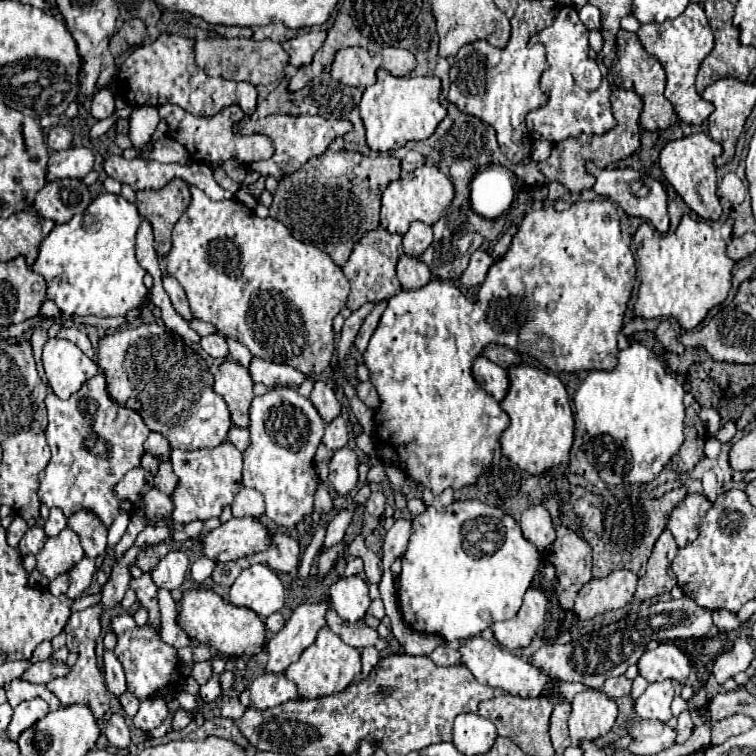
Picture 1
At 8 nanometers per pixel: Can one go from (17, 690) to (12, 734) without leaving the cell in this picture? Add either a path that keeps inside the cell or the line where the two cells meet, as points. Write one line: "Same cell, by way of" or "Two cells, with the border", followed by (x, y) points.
Two cells, with the border (13, 708), (16, 708), (24, 701), (38, 696), (46, 700), (50, 711)

